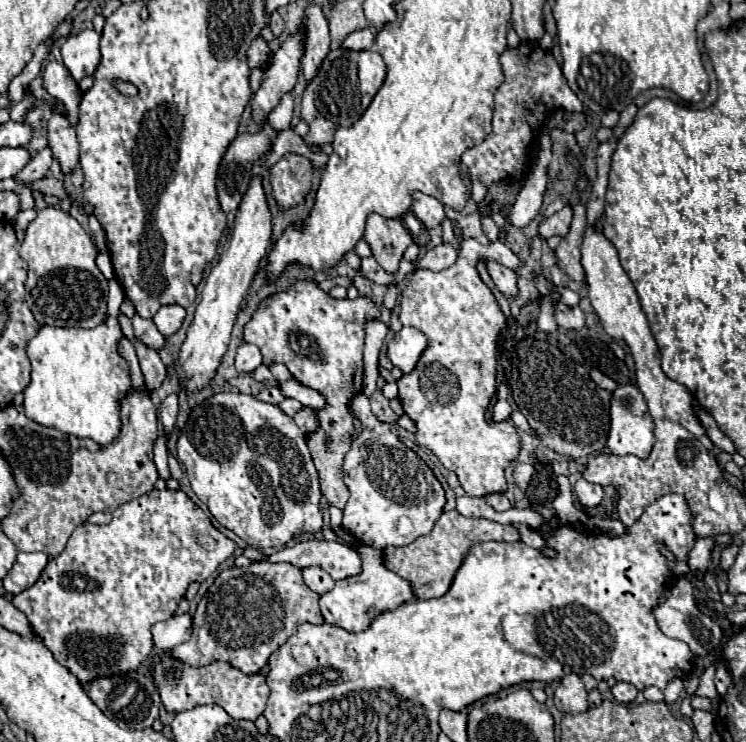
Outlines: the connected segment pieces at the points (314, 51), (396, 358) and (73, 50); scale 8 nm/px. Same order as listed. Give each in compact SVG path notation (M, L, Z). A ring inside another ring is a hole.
M319 4L307 6L303 14L303 26L307 38L305 38L305 54L301 60L301 68L305 82L311 82L317 76L317 70L329 52L329 26Z
M401 328L393 340L387 344L387 356L403 374L409 374L423 350L427 348L427 338L417 328Z
M83 30L71 34L63 42L61 54L63 54L63 64L75 82L83 80L85 76L93 76L95 68L101 62L99 34L95 30Z

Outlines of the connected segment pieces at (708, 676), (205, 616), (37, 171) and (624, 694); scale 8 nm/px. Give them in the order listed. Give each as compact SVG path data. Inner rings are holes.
M705 670L705 672L703 672L703 676L701 676L701 680L699 680L699 688L697 688L695 694L709 698L709 700L713 702L713 706L719 704L719 694L717 694L717 690L715 690L715 682L713 682L713 672L711 672L711 670Z
M253 562L249 568L233 566L223 570L203 594L193 616L191 640L169 654L189 666L207 666L221 660L243 674L259 674L269 656L303 622L323 624L323 614L319 610L319 594L303 582L301 568L287 562ZM199 632L207 632L207 636Z
M43 148L41 152L37 152L35 158L31 158L31 162L15 176L15 180L19 184L27 184L27 182L33 182L33 180L39 180L47 174L49 166L53 162L53 154L51 154L51 148Z
M617 682L613 688L611 688L611 694L617 702L621 704L629 704L635 700L637 696L637 688L633 684L627 684L627 682Z

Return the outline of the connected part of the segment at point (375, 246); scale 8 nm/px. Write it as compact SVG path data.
M379 214L367 218L363 240L381 268L399 268L403 252L413 242L399 218L381 218Z

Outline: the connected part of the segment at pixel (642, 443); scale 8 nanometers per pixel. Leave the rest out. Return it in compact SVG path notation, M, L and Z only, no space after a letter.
M633 384L619 386L611 398L611 430L609 430L609 440L607 440L609 450L615 456L633 454L637 458L647 458L651 454L653 444L655 444L653 420L651 420L651 414L649 414L649 408L641 390L635 388Z

